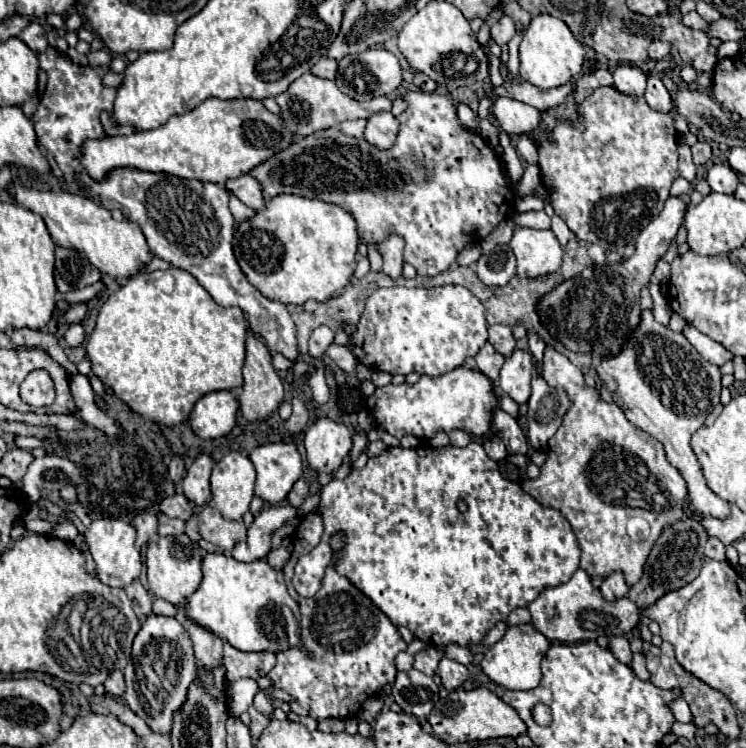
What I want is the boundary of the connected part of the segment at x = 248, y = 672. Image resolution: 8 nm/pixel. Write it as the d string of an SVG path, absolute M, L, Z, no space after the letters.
M224 643L224 667L226 667L226 679L230 683L242 677L250 677L250 679L264 677L274 667L274 661L276 657L270 651L244 653Z

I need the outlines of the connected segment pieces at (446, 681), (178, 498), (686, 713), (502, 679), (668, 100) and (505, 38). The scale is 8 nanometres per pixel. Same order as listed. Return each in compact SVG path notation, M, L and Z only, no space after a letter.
M444 657L444 659L440 661L438 675L442 677L442 685L444 685L448 691L452 691L452 689L460 687L460 685L468 679L468 669L466 669L462 663Z
M176 493L176 495L172 495L172 497L162 499L158 507L160 507L160 511L166 513L168 517L178 517L178 519L182 519L182 521L186 521L186 519L194 513L190 501L188 501L182 493Z
M682 697L674 699L674 703L670 703L668 707L670 707L670 711L674 713L676 721L682 721L682 723L688 723L688 721L692 721L692 714L690 708L686 701L682 699Z
M522 623L522 625L510 625L504 633L504 637L494 643L482 659L482 671L498 685L506 689L534 689L542 677L540 673L540 661L546 655L546 649L550 647L550 641L536 631L532 623Z
M648 75L648 87L646 87L644 99L658 113L670 113L670 109L672 109L672 97L670 97L668 89L664 87L660 75Z
M504 13L502 19L492 27L490 35L492 35L492 39L494 39L498 45L508 43L508 41L516 35L516 21L514 21L510 15Z

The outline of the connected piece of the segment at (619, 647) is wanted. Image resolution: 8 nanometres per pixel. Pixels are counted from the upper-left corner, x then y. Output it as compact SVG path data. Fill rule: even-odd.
M612 637L608 649L614 653L614 657L618 661L622 661L624 665L630 667L630 663L632 663L632 651L630 651L630 645L628 645L626 637Z

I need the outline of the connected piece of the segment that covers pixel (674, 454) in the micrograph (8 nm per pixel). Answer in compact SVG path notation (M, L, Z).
M646 309L646 311L642 311L638 327L630 333L630 337L622 345L620 353L612 355L612 357L602 357L600 363L596 365L596 373L598 373L598 381L612 393L614 403L624 411L628 421L638 425L642 431L650 433L656 441L660 441L664 445L666 459L680 471L680 475L684 477L684 481L688 485L688 497L690 497L692 505L706 517L726 519L730 515L730 503L720 499L718 495L714 495L710 491L710 487L706 485L706 479L702 475L700 463L698 463L698 459L696 459L696 455L690 447L690 437L704 425L704 419L710 415L710 403L712 403L712 411L720 403L722 385L720 385L718 365L706 361L688 343L688 339L682 333L674 333L668 327L660 325L652 317L652 311Z

